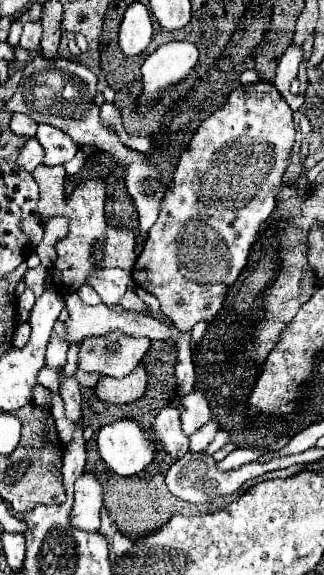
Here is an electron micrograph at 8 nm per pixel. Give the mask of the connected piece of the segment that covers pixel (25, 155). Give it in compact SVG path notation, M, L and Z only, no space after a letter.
M29 139L23 149L19 151L19 157L17 157L17 163L27 169L27 171L33 171L37 165L43 163L43 147L39 145L37 139Z

